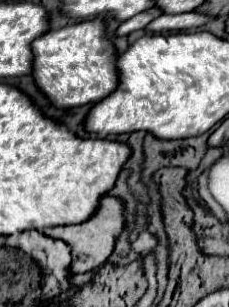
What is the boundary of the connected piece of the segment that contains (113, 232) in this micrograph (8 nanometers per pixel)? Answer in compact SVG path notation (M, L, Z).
M105 195L101 199L101 205L99 209L83 223L77 223L77 225L59 225L59 227L47 227L45 229L45 235L49 237L55 237L55 239L63 239L65 243L69 243L73 247L73 255L77 257L73 261L73 273L85 273L85 271L93 271L97 269L99 265L103 265L109 255L113 253L115 249L115 243L117 243L117 237L121 235L121 231L125 229L125 205L123 205L123 199L119 197L113 197L113 195Z

